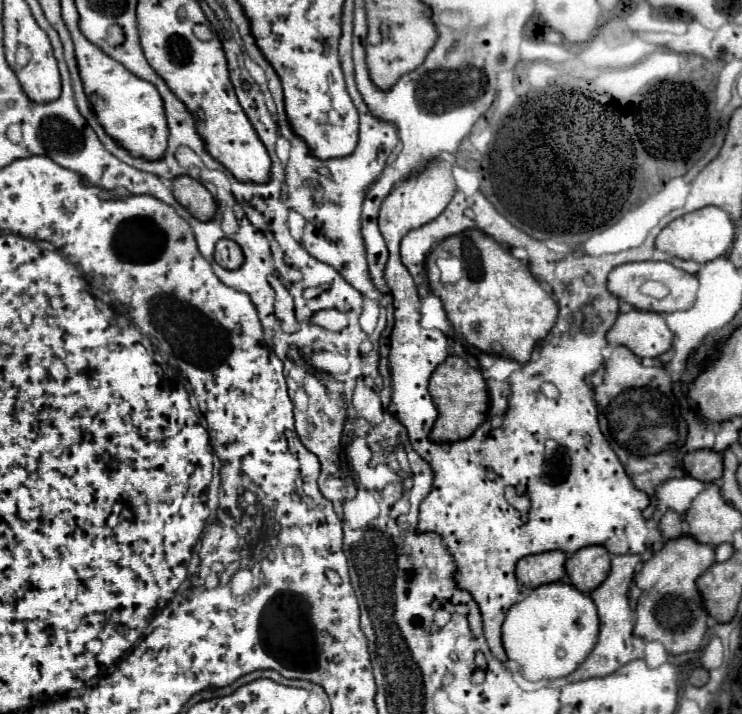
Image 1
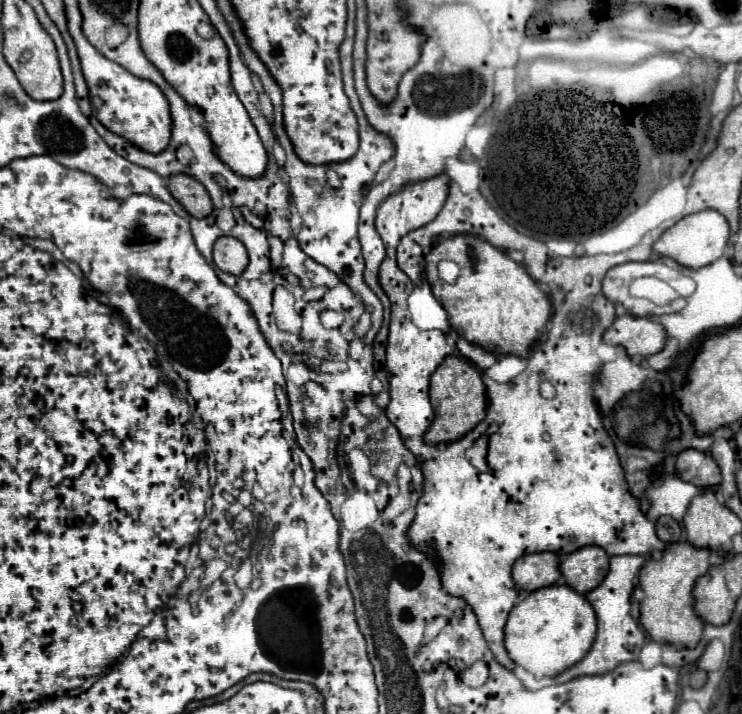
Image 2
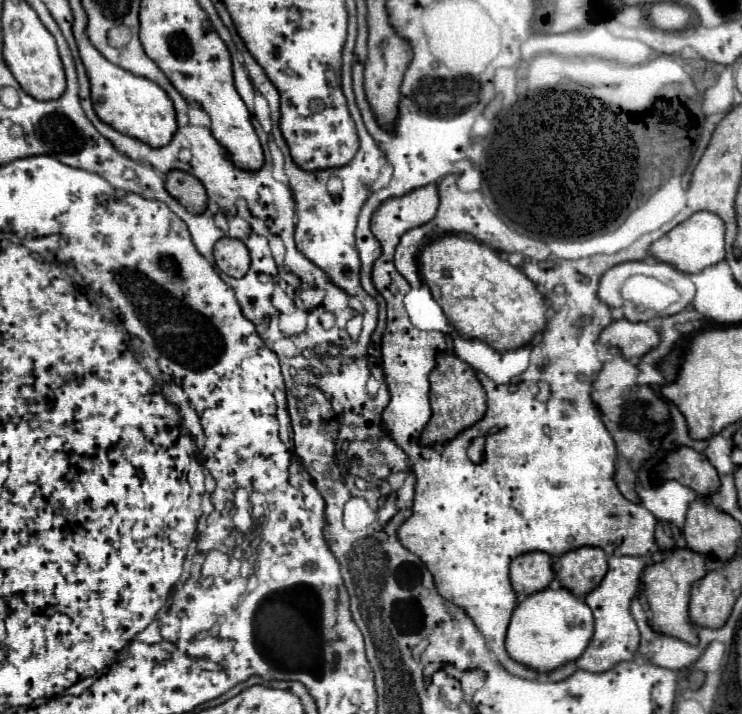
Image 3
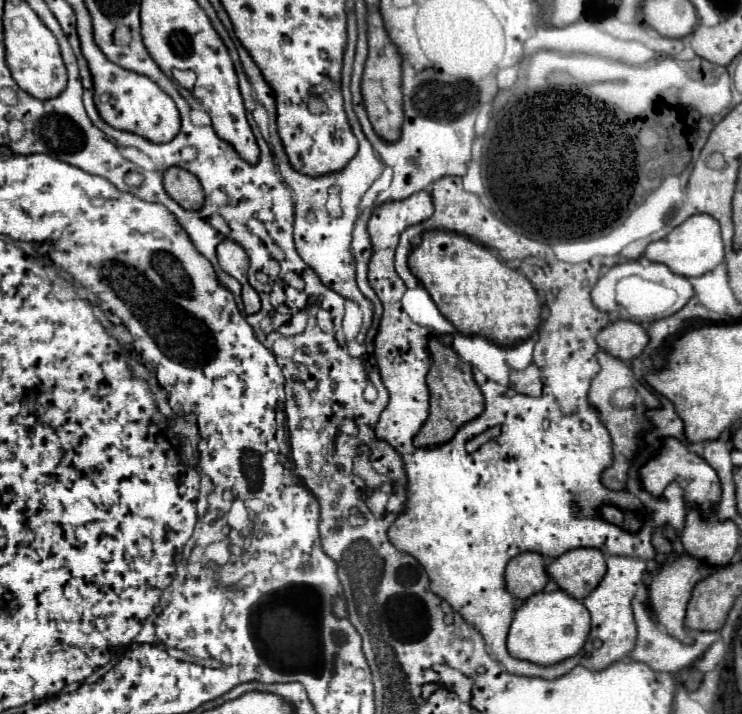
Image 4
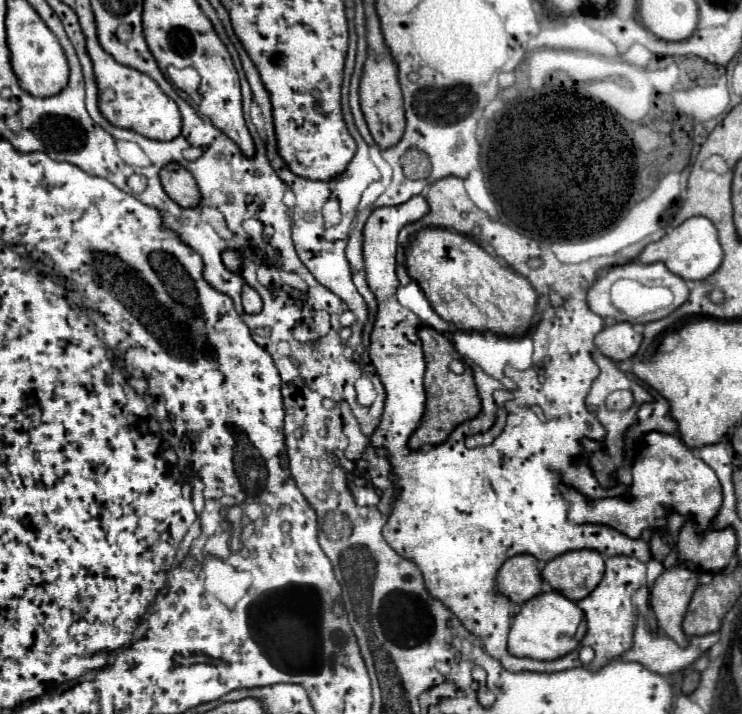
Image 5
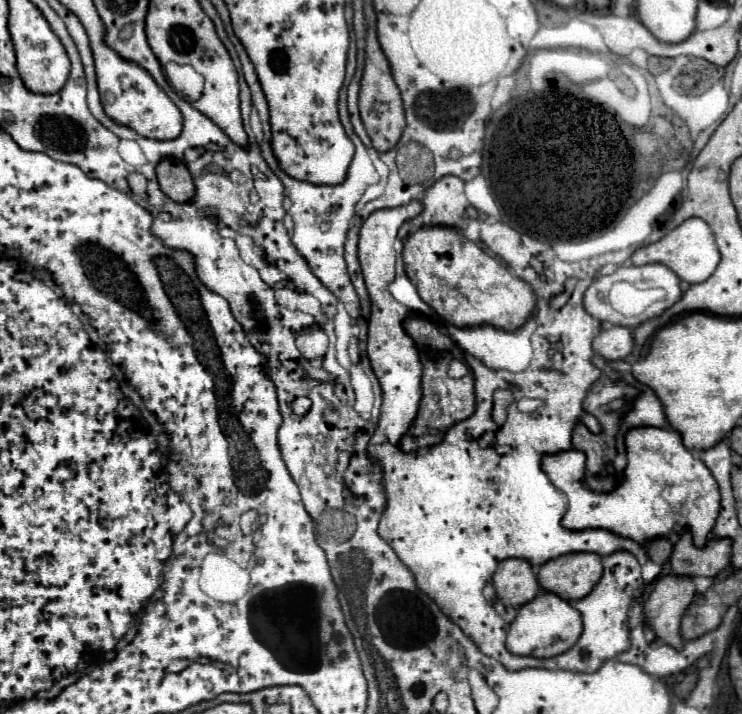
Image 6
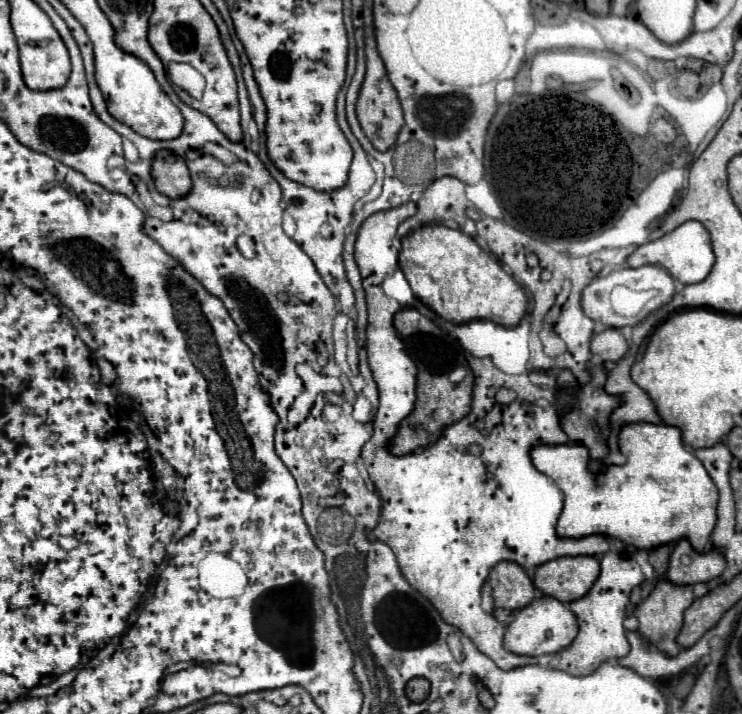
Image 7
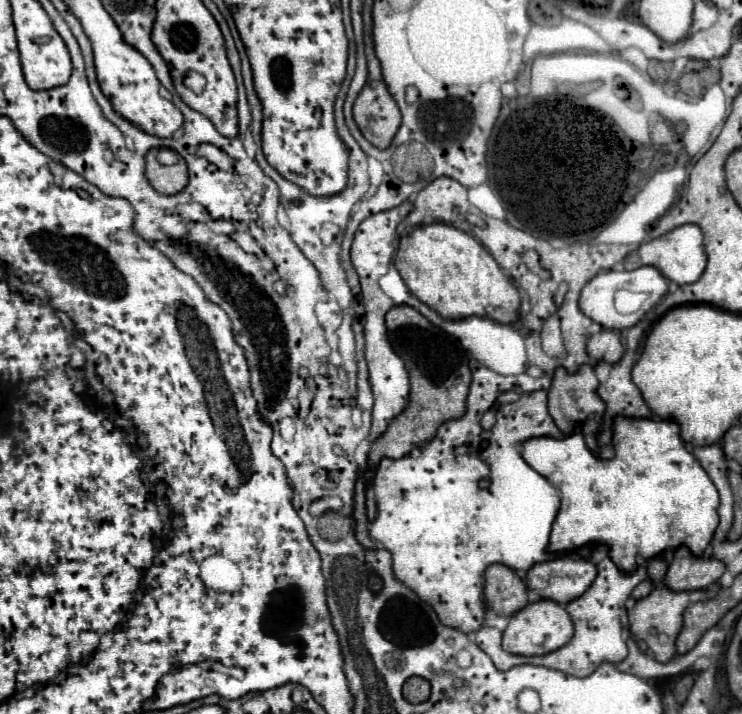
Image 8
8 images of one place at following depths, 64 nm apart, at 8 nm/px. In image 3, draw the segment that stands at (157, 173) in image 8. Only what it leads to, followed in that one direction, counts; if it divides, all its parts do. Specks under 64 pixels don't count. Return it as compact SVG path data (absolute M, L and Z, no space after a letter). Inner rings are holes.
M172 170L166 180L166 190L178 198L178 202L192 214L202 214L208 206L208 196L200 180L192 174L184 174L180 170Z

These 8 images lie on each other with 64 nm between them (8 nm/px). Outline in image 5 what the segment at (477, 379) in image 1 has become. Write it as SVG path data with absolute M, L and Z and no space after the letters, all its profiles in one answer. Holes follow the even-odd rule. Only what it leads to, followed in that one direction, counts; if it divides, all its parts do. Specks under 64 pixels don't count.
M422 328L418 332L418 336L422 340L422 348L424 348L424 356L426 356L424 384L426 384L428 400L426 400L426 414L424 414L418 430L410 438L410 448L412 450L418 450L426 444L436 446L436 444L446 442L456 426L460 426L462 422L478 416L478 412L482 410L478 390L474 386L474 380L472 380L472 370L464 370L464 374L458 376L448 368L450 362L454 358L458 358L458 352L454 350L452 342L446 336L438 334L434 328Z

